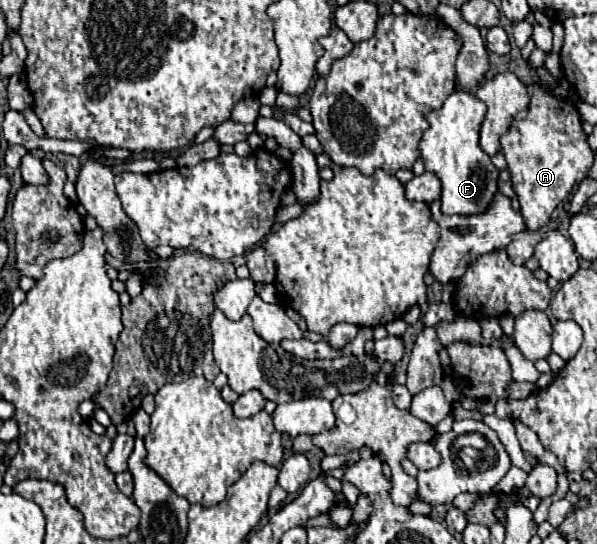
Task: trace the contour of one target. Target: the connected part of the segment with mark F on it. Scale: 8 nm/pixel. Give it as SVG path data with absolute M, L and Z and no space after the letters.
M455 89L443 101L443 105L439 109L425 115L425 119L429 123L429 129L423 133L423 139L421 139L421 157L425 161L425 169L437 173L439 179L441 179L441 187L443 187L441 189L441 211L445 215L483 213L491 205L491 201L497 193L497 173L499 173L499 169L491 163L489 155L479 147L479 129L481 129L481 123L485 119L485 111L487 111L485 103L481 99L477 99L473 93Z

